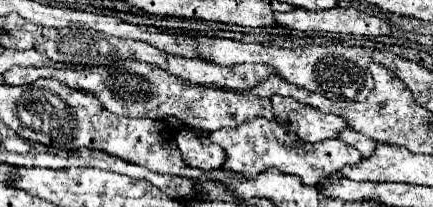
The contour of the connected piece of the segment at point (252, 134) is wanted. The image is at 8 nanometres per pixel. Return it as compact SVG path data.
M265 118L249 120L237 128L223 128L209 136L213 144L219 144L227 154L227 164L223 166L223 170L245 178L253 178L267 168L277 168L279 172L299 176L301 184L319 184L323 178L327 178L335 170L341 170L345 164L361 162L361 154L341 140L323 140L317 144L309 144L303 142L297 134L287 132L275 120Z

